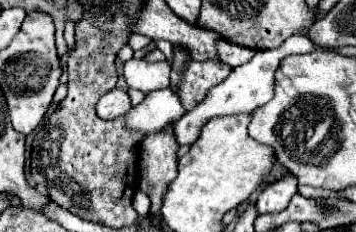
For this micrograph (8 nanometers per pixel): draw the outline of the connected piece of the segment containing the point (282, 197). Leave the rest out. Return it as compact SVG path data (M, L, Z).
M284 176L282 180L276 180L270 186L266 186L256 202L258 214L278 214L280 210L286 210L288 202L298 192L296 186L298 182L294 176Z

